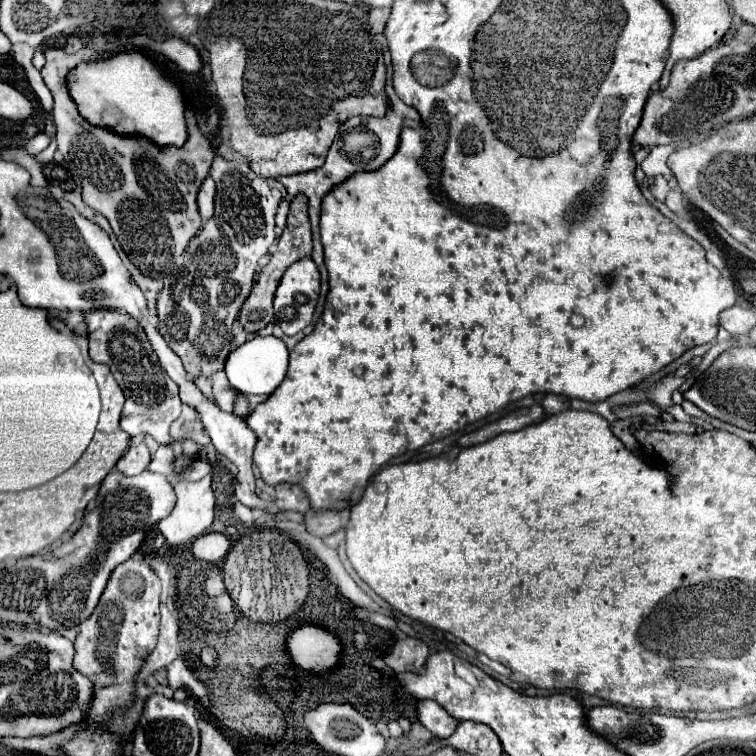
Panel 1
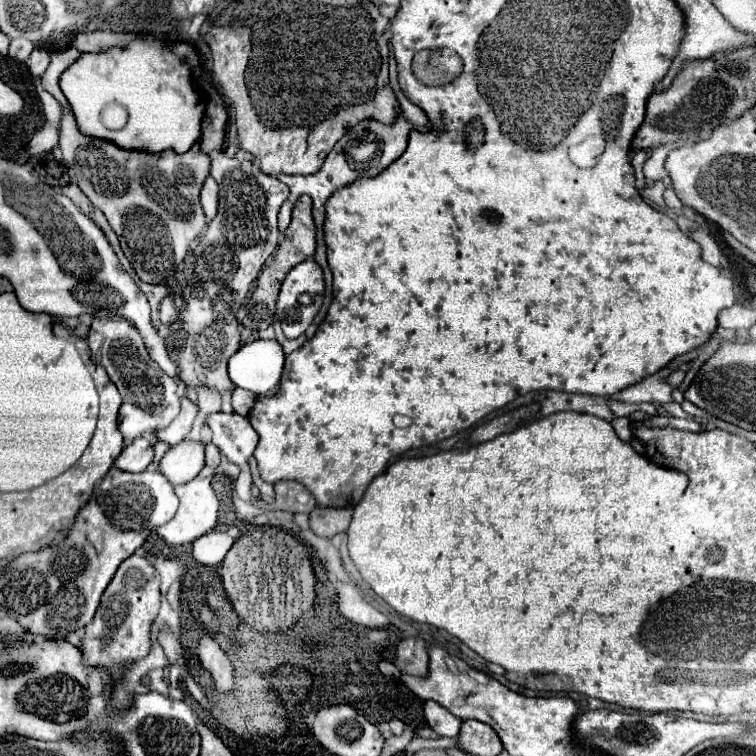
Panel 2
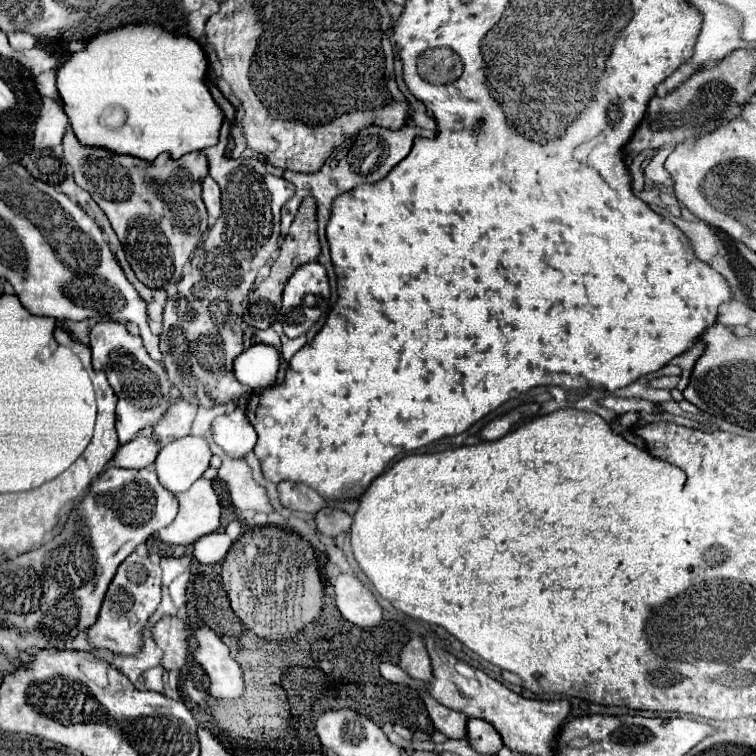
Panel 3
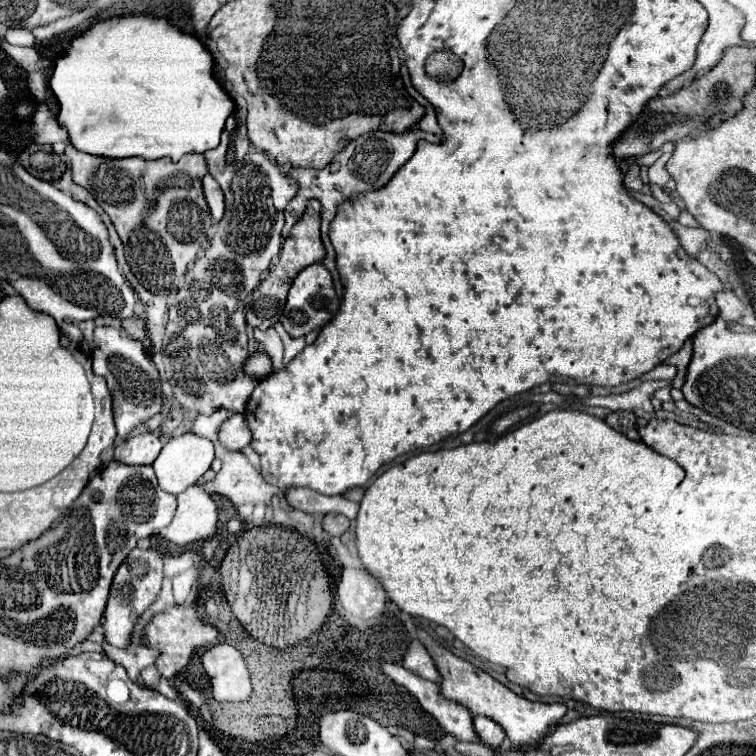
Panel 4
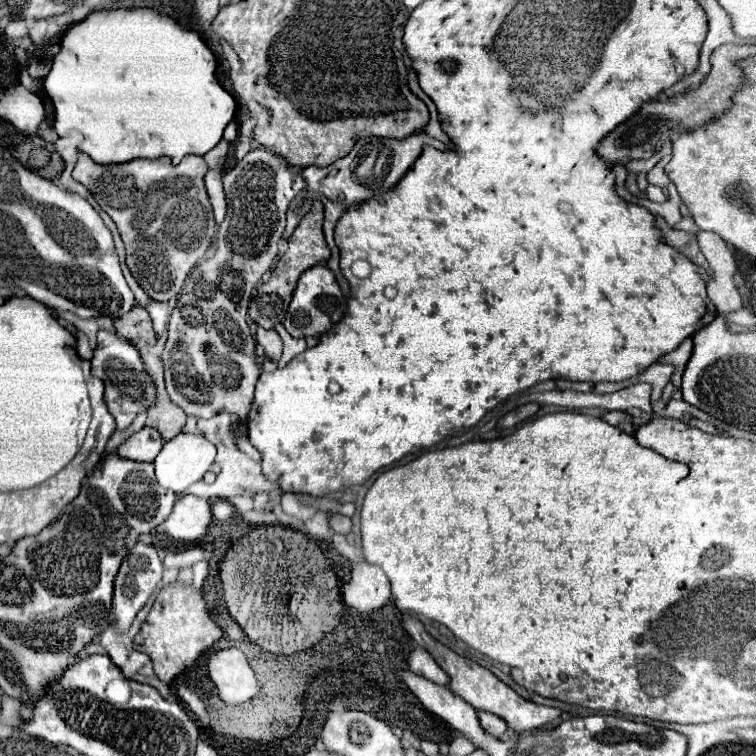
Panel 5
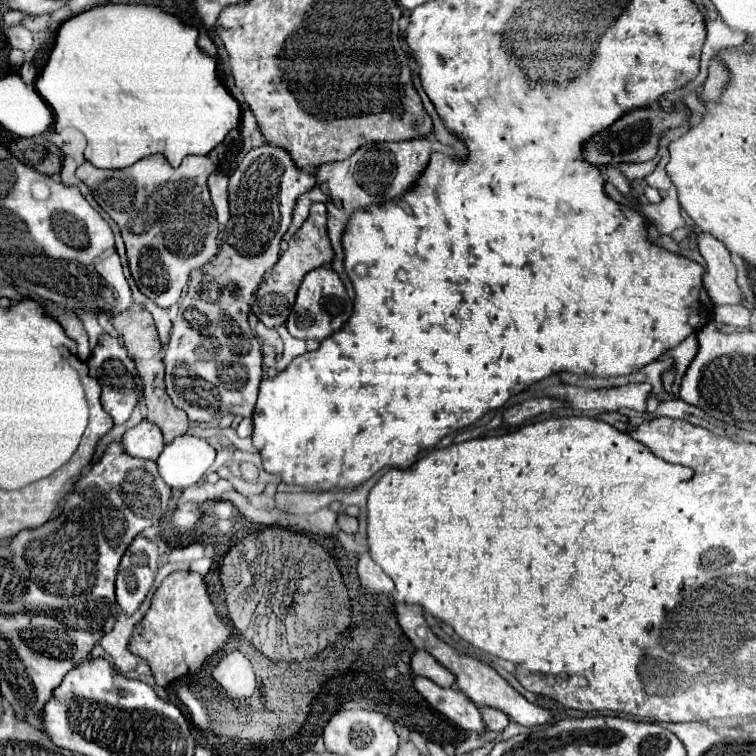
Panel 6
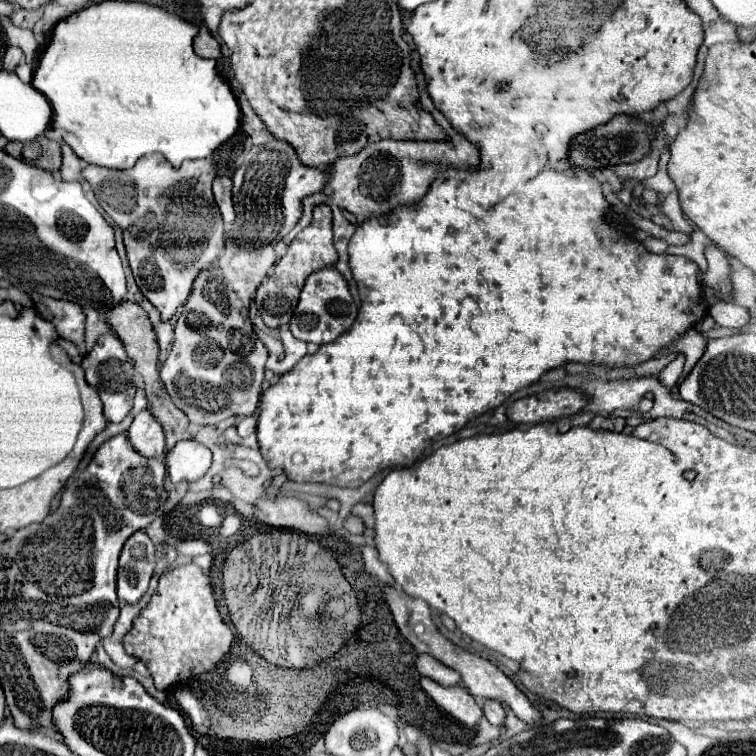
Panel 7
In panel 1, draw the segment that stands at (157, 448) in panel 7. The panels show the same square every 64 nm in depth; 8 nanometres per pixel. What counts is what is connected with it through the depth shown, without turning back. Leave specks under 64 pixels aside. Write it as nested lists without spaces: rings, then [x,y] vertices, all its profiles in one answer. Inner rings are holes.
[[[140,444],[140,446],[128,448],[128,452],[118,460],[118,470],[124,476],[136,476],[136,474],[144,472],[148,464],[150,464],[150,452],[148,452],[146,444]]]

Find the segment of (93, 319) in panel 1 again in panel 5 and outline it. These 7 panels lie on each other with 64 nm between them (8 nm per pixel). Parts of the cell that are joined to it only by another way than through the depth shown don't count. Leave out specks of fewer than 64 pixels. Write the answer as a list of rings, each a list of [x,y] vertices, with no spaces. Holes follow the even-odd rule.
[[[100,330],[98,346],[90,362],[92,362],[92,376],[102,378],[102,382],[106,384],[106,404],[116,420],[118,430],[128,428],[142,410],[148,410],[156,402],[156,386],[152,384],[148,372],[144,372],[140,352],[136,352],[136,348],[128,344],[128,340],[120,340],[120,336],[116,336],[114,332]]]

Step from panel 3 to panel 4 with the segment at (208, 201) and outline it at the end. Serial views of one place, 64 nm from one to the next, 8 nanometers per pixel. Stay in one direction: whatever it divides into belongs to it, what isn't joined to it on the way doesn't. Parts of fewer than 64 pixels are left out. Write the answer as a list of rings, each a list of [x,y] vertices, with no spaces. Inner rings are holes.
[[[206,174],[202,178],[202,184],[204,184],[204,196],[206,196],[206,202],[208,202],[210,214],[212,214],[214,222],[218,222],[224,214],[224,196],[222,196],[220,184],[210,174]]]

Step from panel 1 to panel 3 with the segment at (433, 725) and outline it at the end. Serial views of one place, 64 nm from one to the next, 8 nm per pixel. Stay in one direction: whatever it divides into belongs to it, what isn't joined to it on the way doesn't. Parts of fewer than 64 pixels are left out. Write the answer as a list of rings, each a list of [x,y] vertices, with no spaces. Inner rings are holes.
[[[422,694],[422,700],[428,708],[428,716],[434,722],[434,728],[442,732],[444,736],[466,736],[466,716],[460,716],[460,712],[454,712],[440,702],[436,702],[432,696]]]

